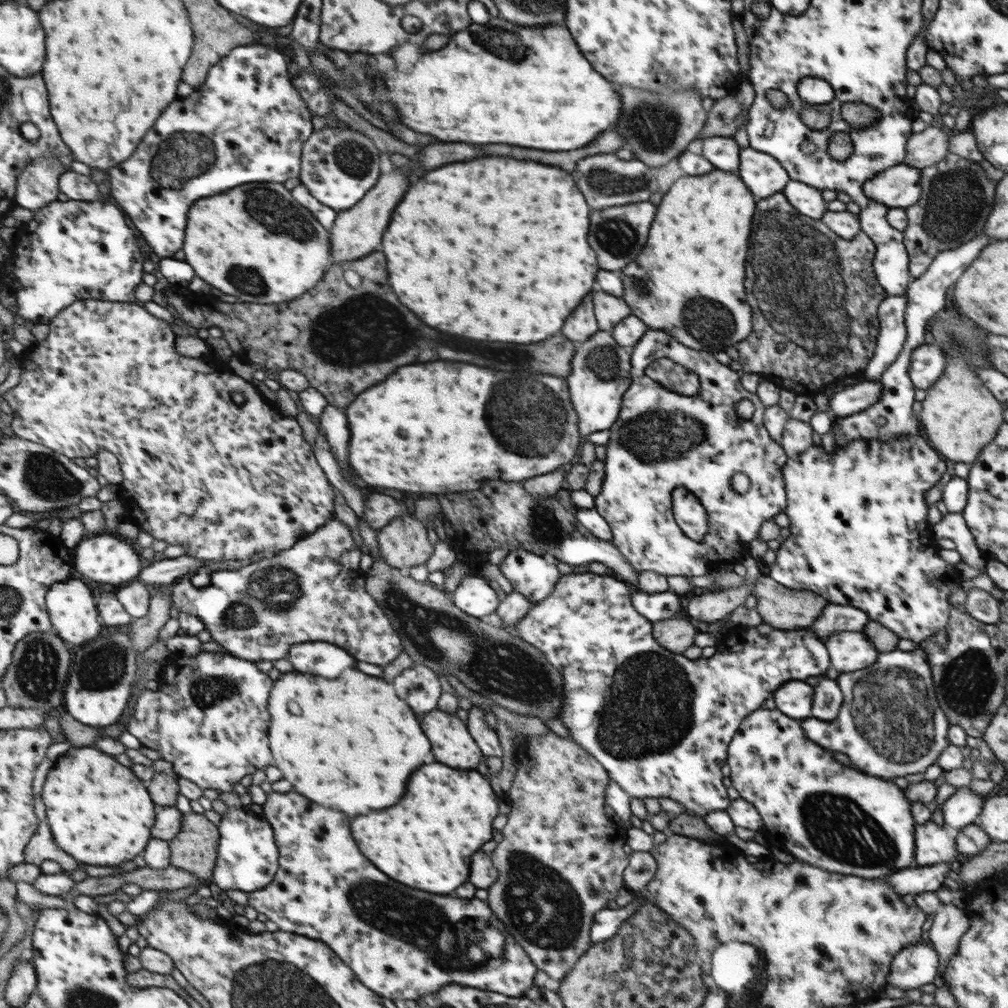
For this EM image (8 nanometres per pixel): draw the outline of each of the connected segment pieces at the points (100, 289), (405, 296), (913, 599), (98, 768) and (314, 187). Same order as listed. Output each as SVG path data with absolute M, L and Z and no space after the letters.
M103 198L99 201L83 201L83 200L71 200L66 202L53 202L49 204L49 207L41 208L41 210L34 212L34 216L28 223L23 223L17 229L16 242L12 248L13 268L10 269L10 273L7 276L3 276L3 280L6 282L6 286L13 287L13 291L16 293L16 300L18 301L18 315L22 317L25 322L41 323L49 325L50 322L55 319L62 311L72 307L73 304L78 303L80 300L95 299L106 300L110 302L123 302L135 304L136 288L143 282L143 254L141 254L141 246L137 242L137 236L133 234L131 226L127 224L127 218L129 216L125 213L125 210L120 206L113 206L109 204Z
M485 156L485 158L467 160L467 162L445 164L437 170L425 174L417 184L413 184L413 188L409 188L409 196L405 196L405 200L401 202L401 208L397 208L397 212L393 214L393 224L389 226L389 232L385 234L383 252L387 254L387 260L389 260L391 284L393 284L395 292L399 294L401 302L405 306L409 306L425 324L429 324L441 332L465 336L471 340L531 344L531 342L539 342L539 340L559 332L563 320L571 314L571 310L581 302L581 298L593 286L595 272L601 269L601 260L595 262L597 248L593 248L593 244L589 244L587 226L593 228L593 214L589 216L589 208L569 174L565 174L559 168L537 164L531 160L515 160L515 158L507 158L507 156Z
M902 436L901 440L886 442L863 442L863 440L853 440L852 443L845 444L845 448L833 448L831 452L823 452L823 448L809 446L805 452L798 456L788 457L781 467L782 481L786 496L784 513L788 516L789 536L780 541L780 545L775 551L774 563L768 568L763 568L764 573L772 577L774 581L797 591L815 592L824 597L831 604L841 606L852 606L862 610L871 621L878 622L898 636L907 638L911 642L919 644L929 636L935 635L941 628L947 626L947 596L953 594L955 590L959 592L959 574L943 574L947 572L947 562L937 556L937 548L929 546L929 530L927 530L927 504L923 500L923 494L934 486L945 472L945 463L935 450L931 450L921 436Z
M96 746L71 747L54 764L51 767L53 770L48 770L49 778L46 777L40 799L47 804L53 836L65 852L69 852L75 860L91 866L117 866L133 860L147 848L153 836L151 828L155 826L157 806L151 800L147 786L135 776L131 768L119 764L113 756L105 754Z
M329 125L321 130L315 131L305 143L302 152L302 174L300 181L309 192L313 194L323 205L333 207L338 213L356 207L365 194L375 187L381 180L381 148L373 144L371 138L351 129L337 129L334 125Z

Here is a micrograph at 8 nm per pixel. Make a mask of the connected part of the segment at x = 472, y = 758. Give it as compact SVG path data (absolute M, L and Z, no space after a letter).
M434 709L423 718L423 728L429 740L433 740L433 756L449 768L475 768L481 760L479 746L465 724L453 713Z

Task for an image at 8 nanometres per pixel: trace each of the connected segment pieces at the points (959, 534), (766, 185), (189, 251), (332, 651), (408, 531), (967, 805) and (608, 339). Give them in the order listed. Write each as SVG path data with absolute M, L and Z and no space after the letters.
M947 513L939 523L933 525L934 540L948 538L954 549L960 554L961 562L974 569L983 569L985 559L974 543L974 538L967 528L961 513Z
M751 147L739 149L738 162L738 177L757 199L782 193L791 179L776 157Z
M255 182L233 192L197 200L189 212L185 238L187 262L210 286L251 304L283 304L300 299L317 286L332 266L332 234L282 183Z
M329 642L297 644L289 660L299 672L311 672L329 678L339 678L345 670L355 668L355 658L347 654L347 650Z
M405 513L377 531L381 556L393 568L408 570L427 564L437 548L429 542L427 527L413 514Z
M965 787L955 788L955 792L951 794L942 804L942 820L945 826L959 830L967 827L969 824L977 824L980 816L979 810L983 808L983 798L965 790Z
M598 330L585 342L576 344L571 356L571 370L565 379L578 416L579 436L583 439L592 432L607 431L616 421L622 394L632 382L630 350L618 345L612 333Z

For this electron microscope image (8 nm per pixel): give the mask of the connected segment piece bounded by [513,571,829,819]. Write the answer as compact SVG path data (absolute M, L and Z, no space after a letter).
M587 571L586 573L568 573L562 574L559 582L547 598L530 605L530 609L514 624L513 631L517 631L521 640L534 648L540 649L540 652L547 658L549 664L556 668L557 672L563 677L564 702L561 704L560 712L556 718L563 722L563 726L569 730L571 739L581 748L584 748L589 754L593 755L595 760L607 770L611 782L624 790L633 798L669 798L675 800L683 806L685 814L696 816L703 819L708 812L724 811L730 806L727 798L727 785L721 784L721 774L719 768L725 764L725 750L728 750L728 744L731 742L731 736L739 730L740 724L757 709L764 708L763 701L770 698L777 688L785 683L797 680L805 681L809 677L821 677L825 670L829 668L827 660L827 650L825 646L815 638L811 629L776 629L762 622L754 627L736 626L730 627L719 642L714 646L715 653L709 658L699 658L697 660L688 660L681 654L668 652L668 649L662 648L652 637L651 621L638 613L631 601L631 592L624 581L617 580L614 576L596 575Z

